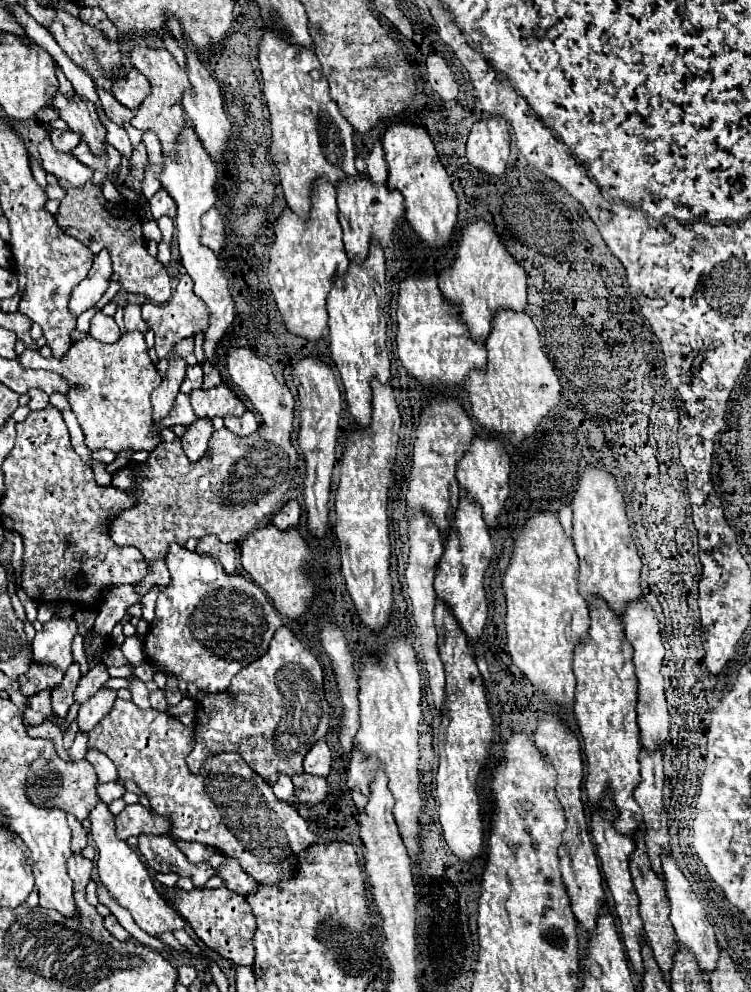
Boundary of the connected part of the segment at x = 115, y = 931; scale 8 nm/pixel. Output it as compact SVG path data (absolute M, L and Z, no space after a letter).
M108 915L108 917L104 917L104 925L106 925L106 929L116 937L116 939L120 939L120 941L128 941L132 935L118 923L118 919L114 917L114 915Z

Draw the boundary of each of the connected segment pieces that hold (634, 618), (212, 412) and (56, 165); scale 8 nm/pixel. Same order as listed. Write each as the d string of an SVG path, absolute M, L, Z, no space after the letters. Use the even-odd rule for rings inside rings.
M638 599L636 603L628 603L628 611L622 615L624 631L628 641L634 647L634 667L636 667L636 677L638 677L638 727L640 727L640 743L652 751L658 745L664 745L664 741L670 735L670 717L668 717L668 707L666 707L666 697L664 697L664 679L660 675L660 665L664 657L664 645L660 641L660 623L644 599Z
M220 385L214 389L196 389L190 395L192 399L192 407L194 413L198 417L226 417L226 415L242 415L246 411L246 405L242 403L242 399L228 387L228 385Z
M46 137L40 145L40 159L42 159L42 167L56 175L58 179L66 179L70 181L74 187L82 187L86 181L92 179L92 169L82 165L72 153L62 153L56 151L56 147L52 147L52 141Z

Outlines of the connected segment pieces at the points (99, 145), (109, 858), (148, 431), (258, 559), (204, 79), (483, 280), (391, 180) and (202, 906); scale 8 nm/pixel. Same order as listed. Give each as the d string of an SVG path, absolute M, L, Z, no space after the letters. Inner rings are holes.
M56 93L50 101L50 107L54 107L58 111L60 119L64 119L72 131L82 133L82 141L88 143L88 147L92 149L94 155L104 153L106 129L98 119L94 103L82 99L78 93L74 93L74 97Z
M98 803L90 811L90 821L92 821L90 833L92 833L92 839L94 839L96 849L98 849L98 861L96 861L98 877L108 887L108 891L118 899L118 903L132 913L136 925L150 935L160 935L164 931L182 929L184 919L156 893L152 879L150 879L150 873L148 873L146 865L140 861L140 855L134 849L130 849L126 841L120 841L116 837L114 815L108 811L108 805Z
M124 333L112 345L104 345L86 335L70 347L64 359L46 359L38 351L26 349L20 357L20 363L30 369L56 371L60 377L72 383L72 391L68 391L66 399L82 427L86 447L90 451L154 451L159 441L152 432L151 394L161 383L161 376L144 351L148 351L148 347L142 333Z
M288 501L272 517L272 523L276 527L274 525L260 527L260 529L252 531L250 535L246 535L246 539L240 543L242 569L252 577L252 581L260 589L266 591L266 595L270 597L276 611L286 615L288 619L300 617L308 609L308 605L314 597L314 591L316 591L314 577L306 569L306 563L312 559L312 553L310 553L306 541L302 539L302 535L296 529L288 529L288 527L296 527L298 519L300 519L298 501ZM280 529L288 529L288 531L280 531Z
M168 17L168 33L178 41L180 49L186 53L186 73L188 73L188 79L190 79L190 85L192 85L192 91L186 91L184 97L182 97L182 105L190 117L190 123L194 125L200 141L204 143L208 155L214 159L214 161L222 161L222 155L224 155L224 149L228 147L228 135L232 135L232 123L230 119L226 117L224 113L224 105L222 105L222 95L220 95L220 87L218 83L210 77L210 73L204 69L204 65L200 63L198 55L188 49L186 41L182 39L182 27L178 23L176 17Z
M484 219L470 221L462 229L456 257L450 267L440 273L438 285L450 303L460 305L460 317L470 329L472 339L486 341L492 329L492 315L500 307L510 307L514 311L524 311L526 307L526 273L506 251L506 245L496 233L494 225L486 223Z
M390 123L382 137L382 145L388 163L388 187L402 191L408 223L424 243L442 247L454 231L458 199L428 131L412 123Z
M172 887L172 889L168 889L168 897L174 899L176 911L190 923L190 927L198 935L198 939L202 939L210 949L214 949L222 957L234 961L236 965L252 967L252 963L254 963L252 939L254 939L254 931L256 931L256 919L242 895L228 891L226 887L194 889L194 891L182 891L178 887Z

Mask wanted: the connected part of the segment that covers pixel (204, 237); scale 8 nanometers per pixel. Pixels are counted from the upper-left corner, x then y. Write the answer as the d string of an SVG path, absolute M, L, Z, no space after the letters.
M212 207L210 211L206 211L202 215L202 235L200 235L200 243L204 243L204 247L220 253L224 247L224 225L222 225L222 215L218 213L216 207Z

